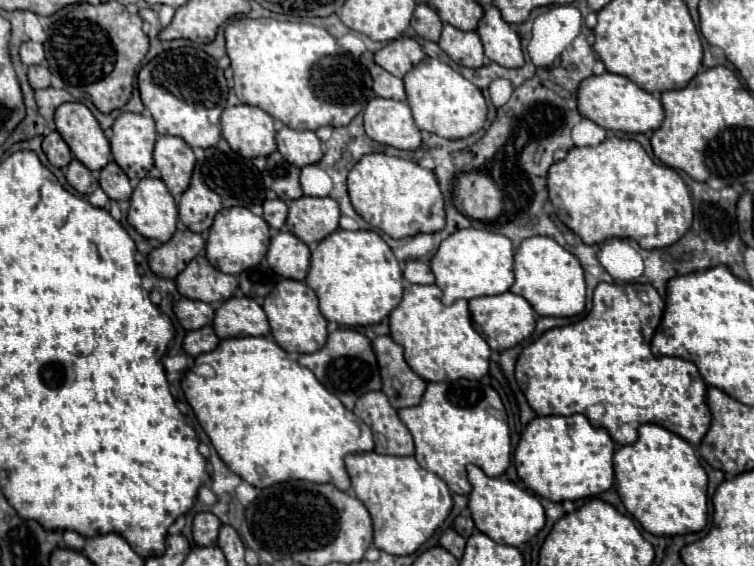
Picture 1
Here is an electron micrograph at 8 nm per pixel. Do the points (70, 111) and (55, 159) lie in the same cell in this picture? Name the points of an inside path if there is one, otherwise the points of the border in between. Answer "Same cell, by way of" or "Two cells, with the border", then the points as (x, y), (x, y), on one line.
Two cells, with the border (56, 131), (59, 132), (67, 146), (71, 149), (72, 157)

